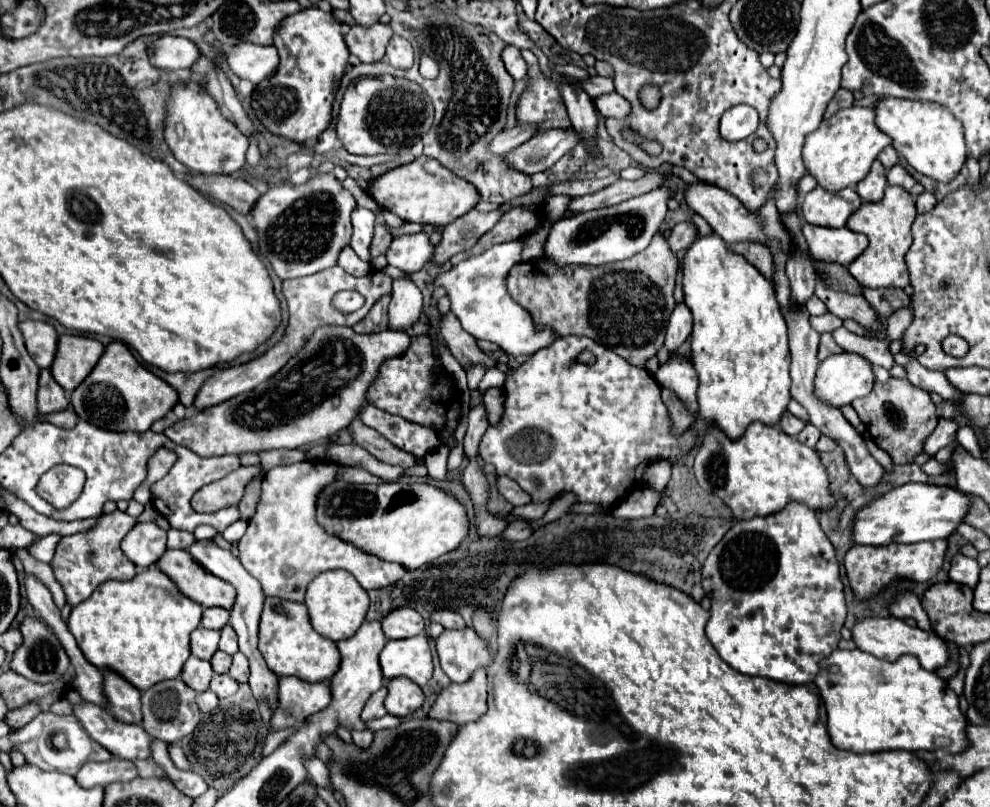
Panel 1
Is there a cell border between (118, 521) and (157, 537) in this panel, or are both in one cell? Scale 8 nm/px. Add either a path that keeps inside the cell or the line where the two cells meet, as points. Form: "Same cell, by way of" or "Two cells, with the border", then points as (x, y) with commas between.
Two cells, with the border (137, 521), (121, 541), (121, 549), (139, 569)

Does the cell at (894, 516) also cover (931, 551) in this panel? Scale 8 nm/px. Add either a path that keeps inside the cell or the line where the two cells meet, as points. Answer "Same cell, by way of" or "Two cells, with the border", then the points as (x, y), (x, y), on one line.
Two cells, with the border (855, 545), (885, 546), (893, 543), (913, 544), (916, 542), (932, 541), (937, 539), (948, 540)

